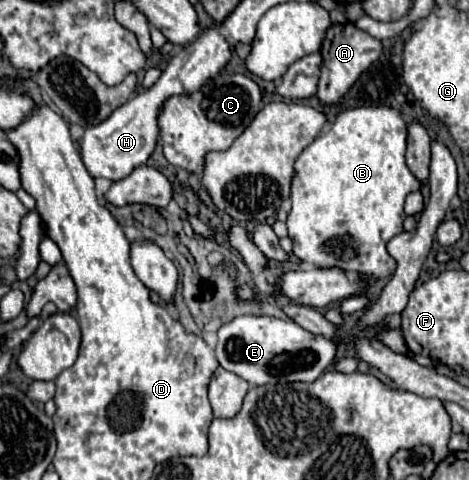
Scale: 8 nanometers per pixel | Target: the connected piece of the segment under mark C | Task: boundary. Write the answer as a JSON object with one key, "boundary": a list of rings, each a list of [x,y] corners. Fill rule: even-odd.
{"boundary":[[[226,74],[210,78],[192,94],[170,96],[160,114],[158,128],[164,146],[164,156],[170,164],[194,174],[202,174],[202,160],[210,150],[226,150],[244,132],[260,110],[260,88],[246,74]]]}

